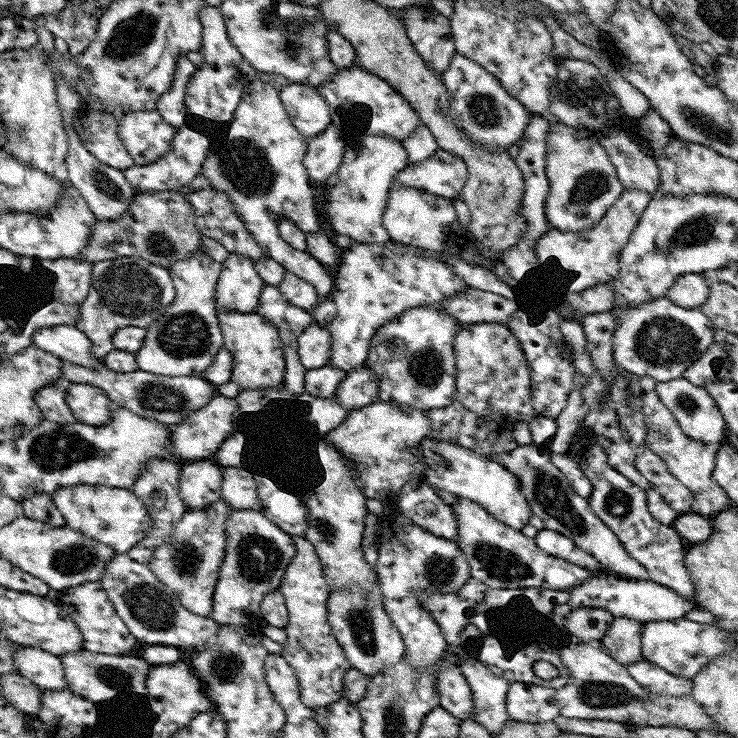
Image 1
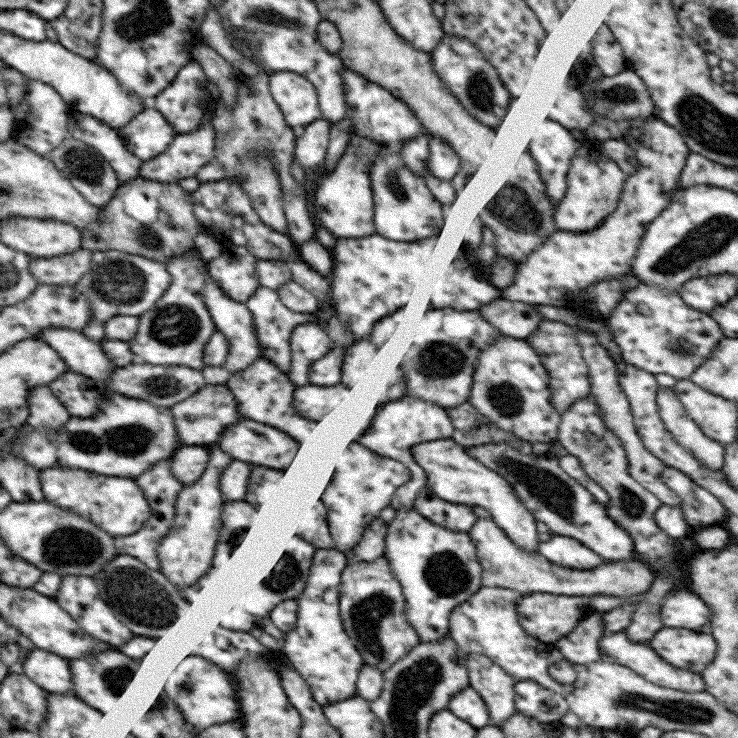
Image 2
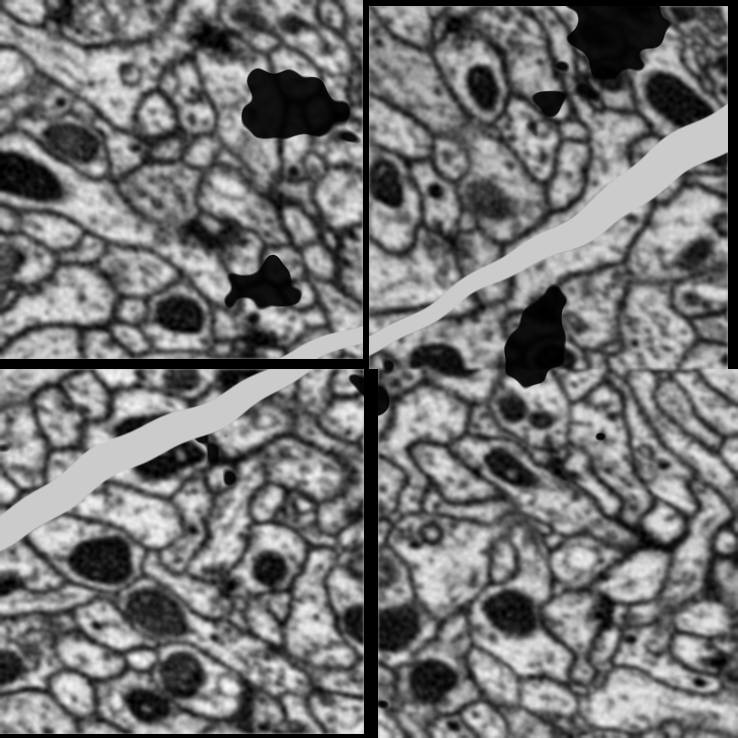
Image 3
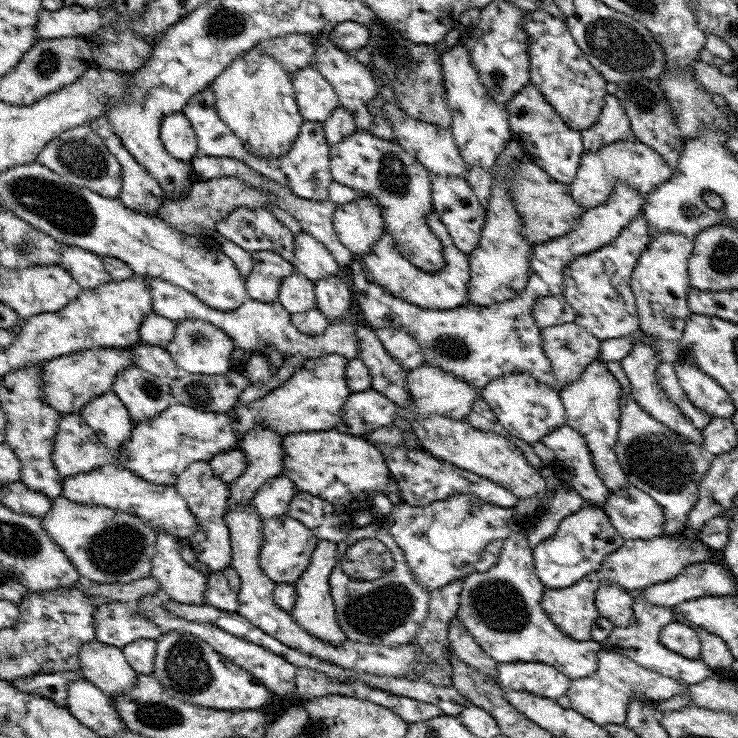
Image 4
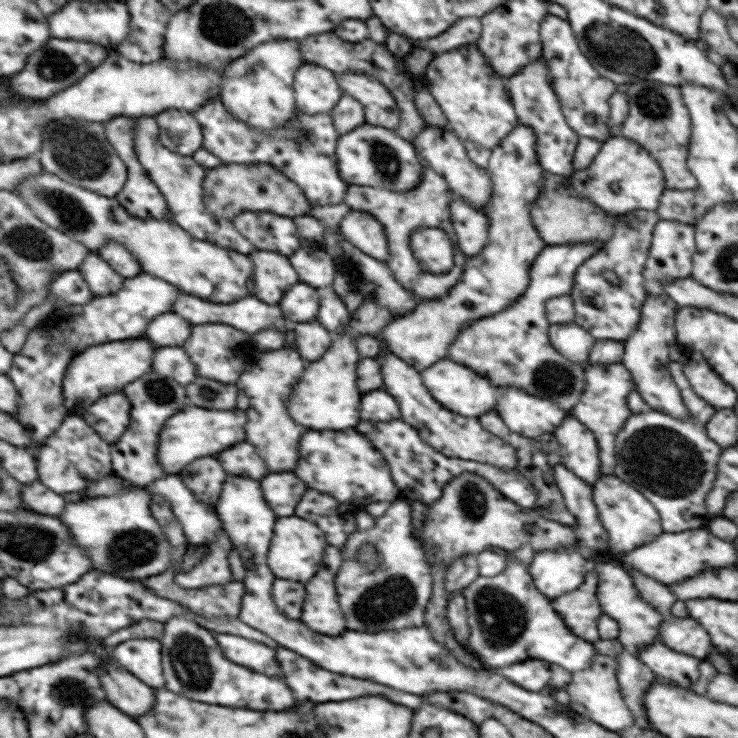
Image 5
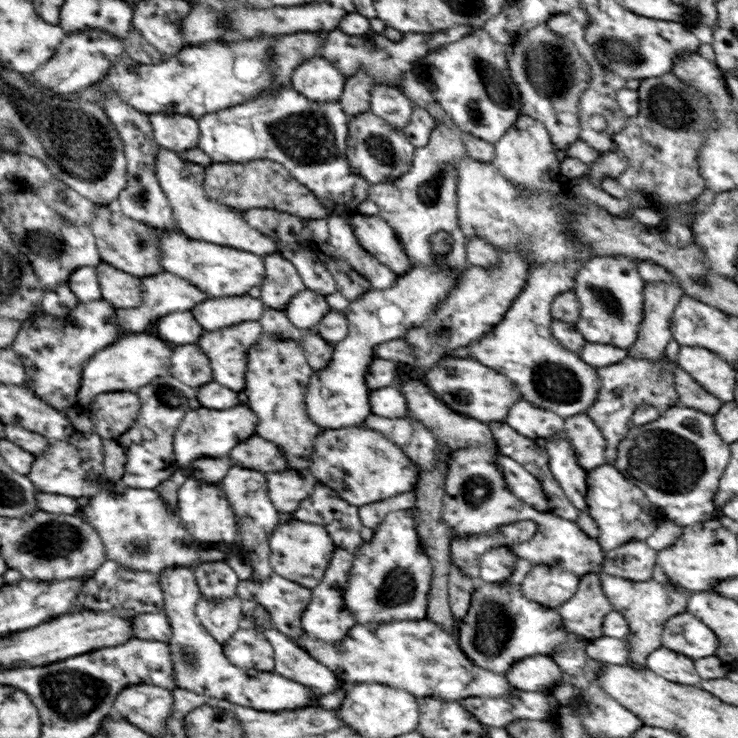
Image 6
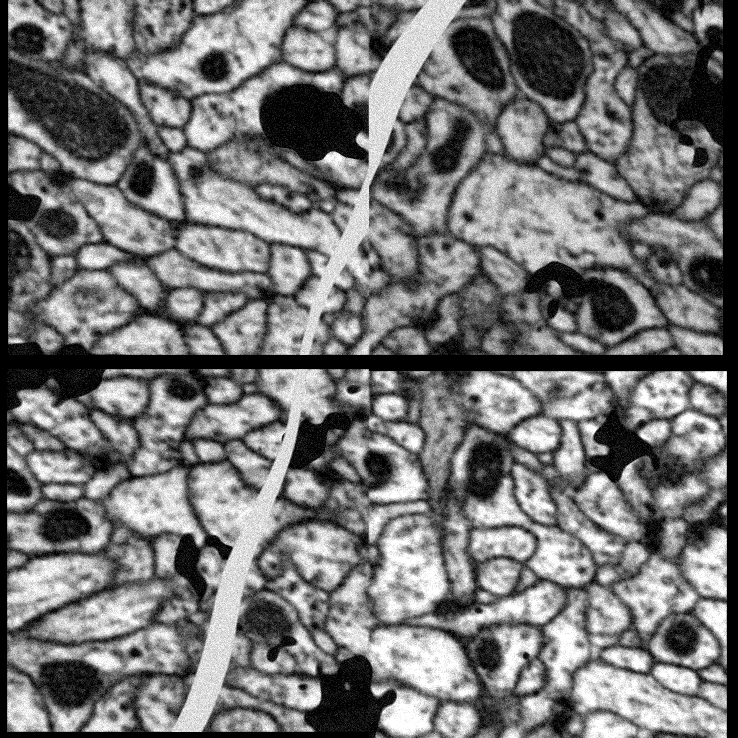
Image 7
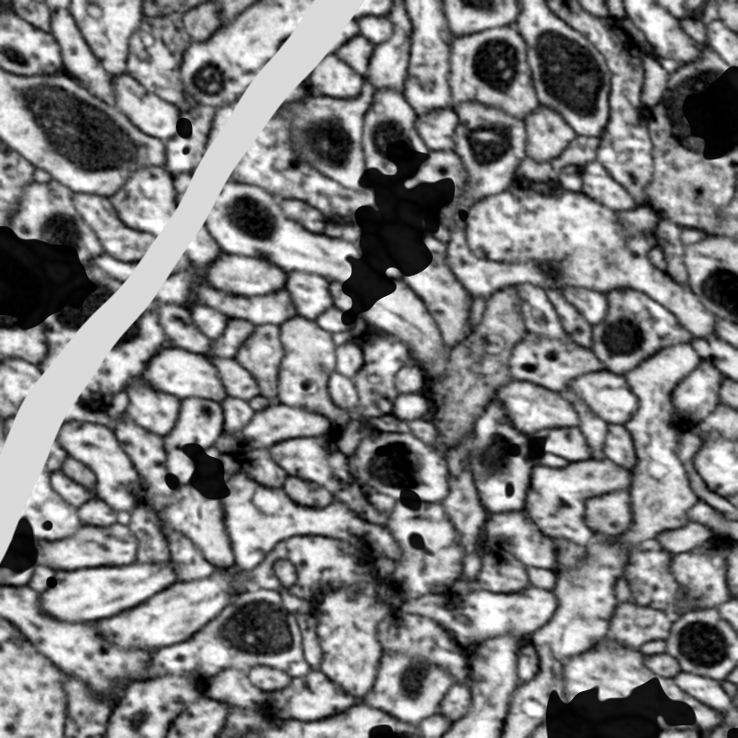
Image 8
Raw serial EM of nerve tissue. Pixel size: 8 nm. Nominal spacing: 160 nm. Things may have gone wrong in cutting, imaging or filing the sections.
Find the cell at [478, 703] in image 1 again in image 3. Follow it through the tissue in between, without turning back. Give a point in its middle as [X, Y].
[500, 685]

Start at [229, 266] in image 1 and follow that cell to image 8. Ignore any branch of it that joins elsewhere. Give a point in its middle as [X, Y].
[314, 298]

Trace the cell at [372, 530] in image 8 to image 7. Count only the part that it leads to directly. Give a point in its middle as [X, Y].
[231, 513]

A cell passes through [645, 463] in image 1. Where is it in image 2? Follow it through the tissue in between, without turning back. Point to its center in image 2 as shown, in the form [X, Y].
[699, 510]

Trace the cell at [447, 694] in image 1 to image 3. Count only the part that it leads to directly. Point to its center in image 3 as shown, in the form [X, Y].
[488, 722]

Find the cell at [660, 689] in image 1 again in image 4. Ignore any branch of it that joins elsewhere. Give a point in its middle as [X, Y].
[640, 643]

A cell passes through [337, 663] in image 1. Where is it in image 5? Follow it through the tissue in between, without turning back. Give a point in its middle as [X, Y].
[321, 611]

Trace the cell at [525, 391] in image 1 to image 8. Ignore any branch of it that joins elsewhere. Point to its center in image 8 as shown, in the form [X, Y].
[570, 444]

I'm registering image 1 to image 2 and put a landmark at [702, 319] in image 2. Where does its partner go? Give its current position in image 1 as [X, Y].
[690, 311]

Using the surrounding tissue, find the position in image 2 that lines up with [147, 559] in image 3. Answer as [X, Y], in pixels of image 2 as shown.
[130, 542]

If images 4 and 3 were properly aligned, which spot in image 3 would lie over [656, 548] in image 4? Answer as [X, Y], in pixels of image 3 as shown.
[670, 557]

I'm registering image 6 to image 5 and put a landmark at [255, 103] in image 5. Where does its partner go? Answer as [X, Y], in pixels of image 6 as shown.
[255, 103]

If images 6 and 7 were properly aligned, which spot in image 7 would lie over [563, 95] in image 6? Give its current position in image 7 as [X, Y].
[556, 84]

